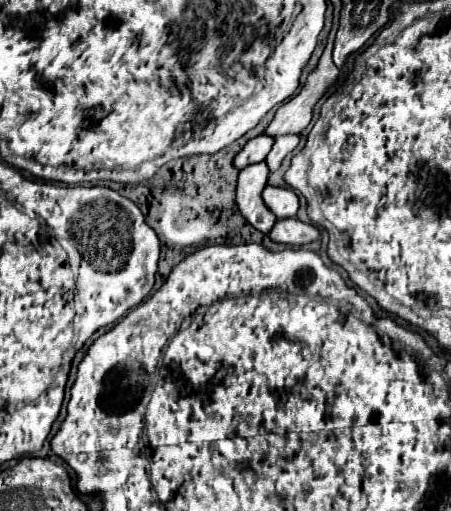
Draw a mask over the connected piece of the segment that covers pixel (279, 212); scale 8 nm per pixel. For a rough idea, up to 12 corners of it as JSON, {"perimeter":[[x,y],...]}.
{"perimeter":[[266,186],[262,200],[276,218],[292,218],[298,196]]}

